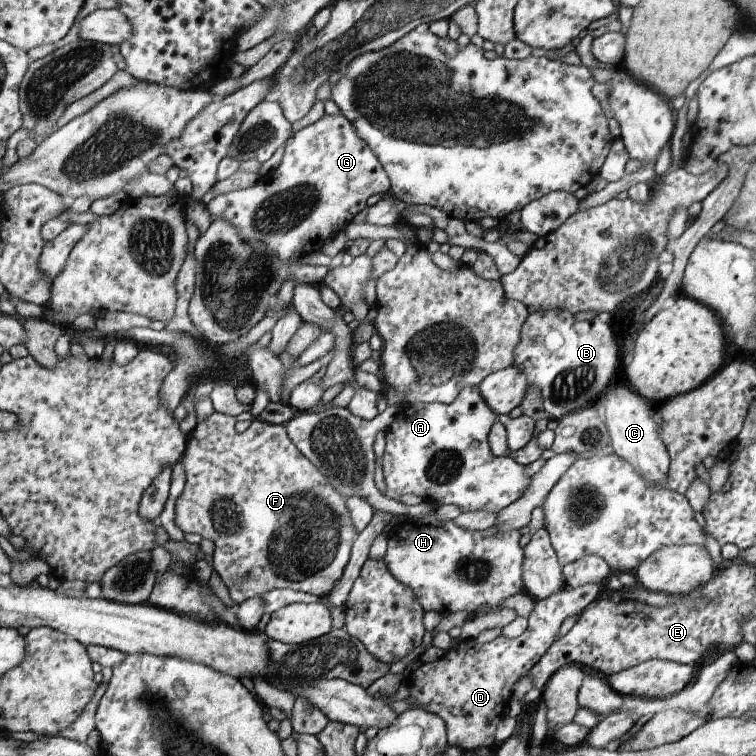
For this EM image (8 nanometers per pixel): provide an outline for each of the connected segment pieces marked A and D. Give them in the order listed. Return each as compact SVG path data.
M469 384L461 386L460 392L452 402L420 403L400 407L392 424L388 425L385 431L383 475L387 486L386 496L397 499L404 494L416 494L436 506L456 504L464 513L466 511L486 511L495 515L500 513L502 509L526 494L532 477L524 471L525 465L520 464L512 455L494 455L488 444L488 433L496 422L504 424L508 438L507 445L512 454L526 446L534 436L535 421L524 414L517 418L499 415L486 402L480 386Z
M564 585L557 593L548 598L537 599L534 608L527 618L528 626L524 634L518 638L509 639L504 635L497 636L489 643L478 642L476 639L460 640L454 648L448 648L441 658L431 663L423 663L411 673L410 702L412 708L422 709L437 714L445 721L448 728L448 743L450 747L458 747L464 753L476 754L484 748L495 748L495 732L498 723L506 718L507 706L513 696L513 690L523 676L545 656L550 646L554 644L560 625L569 616L578 616L599 594L597 585L584 585L574 588Z

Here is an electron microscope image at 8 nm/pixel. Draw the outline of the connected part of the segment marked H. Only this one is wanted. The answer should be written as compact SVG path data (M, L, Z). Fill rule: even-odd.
M436 514L430 515L421 519L407 518L406 522L398 522L393 526L393 533L388 536L388 545L386 555L383 561L386 563L390 574L395 576L397 581L409 586L413 593L416 595L417 601L422 605L424 611L434 610L445 616L450 613L467 612L471 618L485 615L486 613L493 613L504 608L504 602L508 597L522 592L522 561L524 560L524 550L520 548L520 533L518 531L512 531L507 533L498 533L488 536L480 536L480 533L473 530L463 529L454 524L454 521L442 521Z

